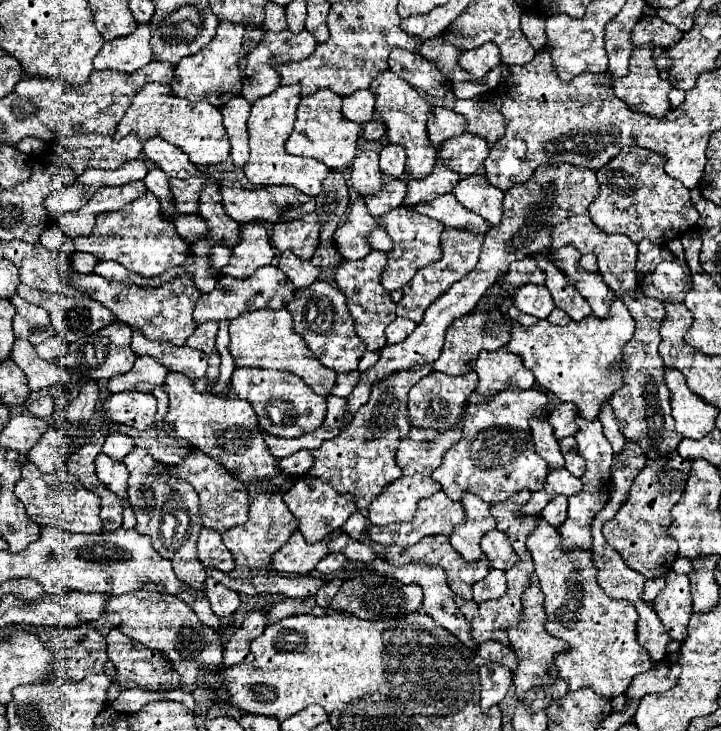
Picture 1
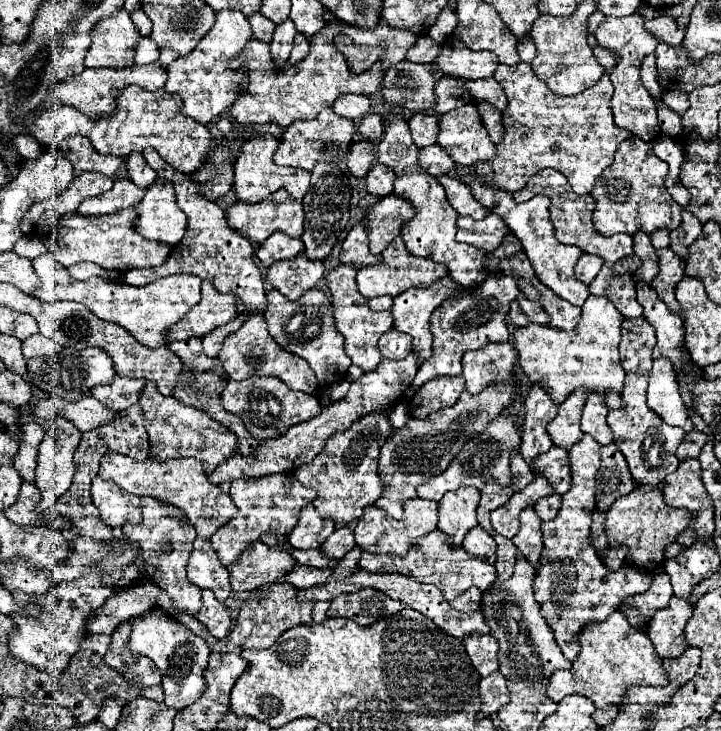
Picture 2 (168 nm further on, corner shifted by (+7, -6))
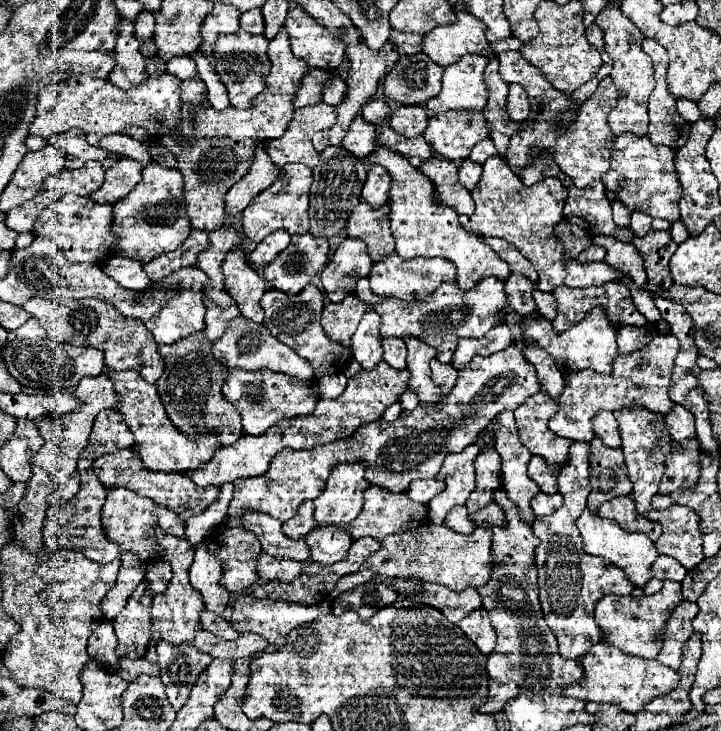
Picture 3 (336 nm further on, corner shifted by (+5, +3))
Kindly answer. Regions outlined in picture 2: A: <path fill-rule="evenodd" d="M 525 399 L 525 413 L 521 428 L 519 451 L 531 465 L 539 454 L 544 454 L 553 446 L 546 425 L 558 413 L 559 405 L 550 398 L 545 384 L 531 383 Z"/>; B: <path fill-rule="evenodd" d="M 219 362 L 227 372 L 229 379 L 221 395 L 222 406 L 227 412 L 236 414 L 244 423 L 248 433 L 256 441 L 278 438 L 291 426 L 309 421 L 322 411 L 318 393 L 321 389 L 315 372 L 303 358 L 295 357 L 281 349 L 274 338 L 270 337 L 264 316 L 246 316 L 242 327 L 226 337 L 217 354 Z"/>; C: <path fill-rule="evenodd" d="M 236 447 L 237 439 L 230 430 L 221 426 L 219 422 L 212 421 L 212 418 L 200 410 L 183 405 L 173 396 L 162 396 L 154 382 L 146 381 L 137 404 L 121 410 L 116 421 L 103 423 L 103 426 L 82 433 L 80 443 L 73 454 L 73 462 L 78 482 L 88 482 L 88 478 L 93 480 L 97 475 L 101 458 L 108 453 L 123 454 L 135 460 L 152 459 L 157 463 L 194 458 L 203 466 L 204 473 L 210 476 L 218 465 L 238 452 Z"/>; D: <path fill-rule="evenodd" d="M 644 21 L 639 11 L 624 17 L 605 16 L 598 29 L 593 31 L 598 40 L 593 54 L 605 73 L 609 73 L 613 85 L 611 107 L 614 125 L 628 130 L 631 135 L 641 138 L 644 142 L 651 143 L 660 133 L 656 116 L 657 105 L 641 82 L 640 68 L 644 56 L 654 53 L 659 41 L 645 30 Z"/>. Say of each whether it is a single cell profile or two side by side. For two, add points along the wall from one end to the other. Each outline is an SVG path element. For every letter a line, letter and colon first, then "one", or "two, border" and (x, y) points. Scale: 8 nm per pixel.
A: one
B: two, border (229, 379), (240, 380), (254, 374), (270, 375), (281, 379), (292, 389), (317, 394)
C: two, border (138, 402), (143, 417), (143, 428), (148, 440), (149, 458)
D: two, border (598, 46), (605, 47), (616, 59), (614, 67), (608, 72)

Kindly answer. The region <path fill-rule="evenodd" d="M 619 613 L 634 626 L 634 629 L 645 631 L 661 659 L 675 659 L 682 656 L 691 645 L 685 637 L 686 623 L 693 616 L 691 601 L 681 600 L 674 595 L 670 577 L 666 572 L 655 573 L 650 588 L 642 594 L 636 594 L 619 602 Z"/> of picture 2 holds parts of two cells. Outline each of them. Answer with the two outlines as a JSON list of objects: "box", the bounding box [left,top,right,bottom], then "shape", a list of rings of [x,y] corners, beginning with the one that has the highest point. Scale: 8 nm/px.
[{"box":[618,572,674,631],"shape":[[[666,572],[655,573],[650,588],[642,594],[636,594],[619,602],[618,611],[634,626],[634,629],[645,631],[649,621],[657,610],[669,608],[674,591],[670,577]]]},{"box":[645,595,693,659],"shape":[[[673,595],[669,608],[657,610],[649,625],[645,628],[645,634],[661,659],[675,659],[682,656],[691,645],[685,637],[686,623],[693,616],[691,601],[681,600]]]}]

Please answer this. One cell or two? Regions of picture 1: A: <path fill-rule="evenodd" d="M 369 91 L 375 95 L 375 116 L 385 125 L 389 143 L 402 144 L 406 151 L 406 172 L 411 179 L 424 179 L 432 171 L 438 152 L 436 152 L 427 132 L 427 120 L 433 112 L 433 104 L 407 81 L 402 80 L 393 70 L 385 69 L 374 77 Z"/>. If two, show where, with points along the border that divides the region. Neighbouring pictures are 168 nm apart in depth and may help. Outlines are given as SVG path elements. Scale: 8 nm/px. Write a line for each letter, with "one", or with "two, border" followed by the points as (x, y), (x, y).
A: one

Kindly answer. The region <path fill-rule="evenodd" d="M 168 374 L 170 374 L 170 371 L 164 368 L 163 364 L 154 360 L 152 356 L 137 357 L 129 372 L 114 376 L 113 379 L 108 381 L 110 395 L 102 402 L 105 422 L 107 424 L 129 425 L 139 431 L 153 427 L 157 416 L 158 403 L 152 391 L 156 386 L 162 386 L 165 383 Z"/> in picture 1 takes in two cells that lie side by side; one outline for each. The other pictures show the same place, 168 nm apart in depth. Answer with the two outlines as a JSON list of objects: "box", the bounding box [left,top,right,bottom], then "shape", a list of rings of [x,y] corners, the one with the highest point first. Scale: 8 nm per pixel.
[{"box":[108,356,170,393],"shape":[[[139,356],[129,372],[114,376],[108,381],[108,391],[109,393],[126,391],[152,393],[153,388],[165,383],[168,374],[170,371],[164,368],[163,364],[154,360],[152,356]]]},{"box":[102,391,158,431],"shape":[[[137,391],[110,393],[102,404],[107,424],[125,424],[139,431],[154,426],[158,403],[152,393]]]}]

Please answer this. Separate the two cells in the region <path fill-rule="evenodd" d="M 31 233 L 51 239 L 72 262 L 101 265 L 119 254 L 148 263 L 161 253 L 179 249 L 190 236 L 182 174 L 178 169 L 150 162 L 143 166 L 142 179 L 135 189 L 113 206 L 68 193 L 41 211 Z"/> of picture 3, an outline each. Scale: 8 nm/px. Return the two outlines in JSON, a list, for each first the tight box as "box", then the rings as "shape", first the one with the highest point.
[{"box":[112,162,191,264],"shape":[[[155,162],[143,166],[142,179],[135,189],[113,205],[112,231],[117,235],[116,255],[143,264],[161,253],[179,249],[191,233],[180,171]]]},{"box":[31,193,117,265],"shape":[[[68,193],[41,211],[31,233],[51,239],[56,246],[60,246],[69,261],[101,265],[116,255],[117,235],[112,231],[112,222],[112,205],[95,203],[88,196]]]}]

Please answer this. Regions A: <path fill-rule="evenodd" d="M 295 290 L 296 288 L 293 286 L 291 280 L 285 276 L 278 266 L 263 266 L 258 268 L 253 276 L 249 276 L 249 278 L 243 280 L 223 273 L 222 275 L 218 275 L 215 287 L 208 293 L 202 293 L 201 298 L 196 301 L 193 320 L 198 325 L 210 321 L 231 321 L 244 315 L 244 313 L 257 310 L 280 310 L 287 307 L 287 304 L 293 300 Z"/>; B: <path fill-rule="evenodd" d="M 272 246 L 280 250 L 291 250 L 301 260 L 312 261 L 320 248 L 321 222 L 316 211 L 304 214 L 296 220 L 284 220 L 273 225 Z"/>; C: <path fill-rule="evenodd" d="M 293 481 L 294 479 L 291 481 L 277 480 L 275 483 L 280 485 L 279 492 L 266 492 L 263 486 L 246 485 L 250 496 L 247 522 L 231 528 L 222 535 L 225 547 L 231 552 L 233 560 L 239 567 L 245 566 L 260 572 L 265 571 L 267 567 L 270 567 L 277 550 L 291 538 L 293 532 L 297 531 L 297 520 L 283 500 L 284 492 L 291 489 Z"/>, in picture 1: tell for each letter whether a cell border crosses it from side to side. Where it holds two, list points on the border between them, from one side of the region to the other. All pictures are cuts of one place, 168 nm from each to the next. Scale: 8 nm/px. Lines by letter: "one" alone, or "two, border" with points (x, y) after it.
A: one
B: one
C: one

